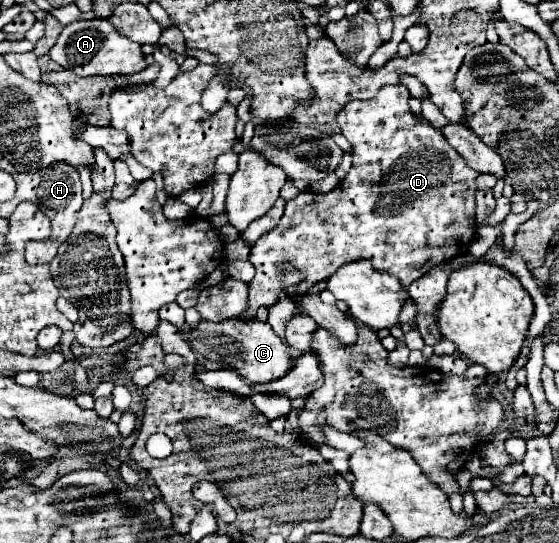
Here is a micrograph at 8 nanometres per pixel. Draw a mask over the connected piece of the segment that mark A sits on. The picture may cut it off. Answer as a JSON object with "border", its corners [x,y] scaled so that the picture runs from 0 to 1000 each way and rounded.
{"border":[[[140,37],[122,44],[104,66],[100,81],[89,92],[89,107],[140,140],[204,140],[204,136],[243,136],[254,133],[265,118],[254,99],[254,81],[225,74],[193,37]]]}

